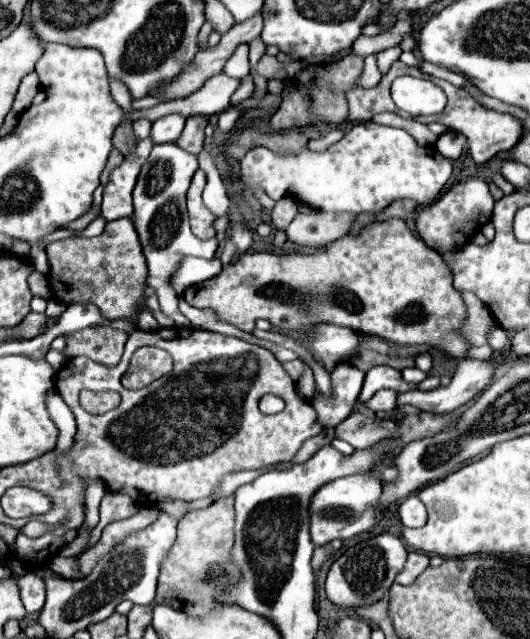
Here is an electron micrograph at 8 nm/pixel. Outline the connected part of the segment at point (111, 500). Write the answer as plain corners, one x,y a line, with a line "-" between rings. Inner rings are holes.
107,492
103,496
103,500
101,500
101,520
99,520
99,524
91,532
91,546
95,546
99,542
101,530
109,522
129,518
129,516
137,514
137,510
139,510
139,506
127,494
111,494
111,492

